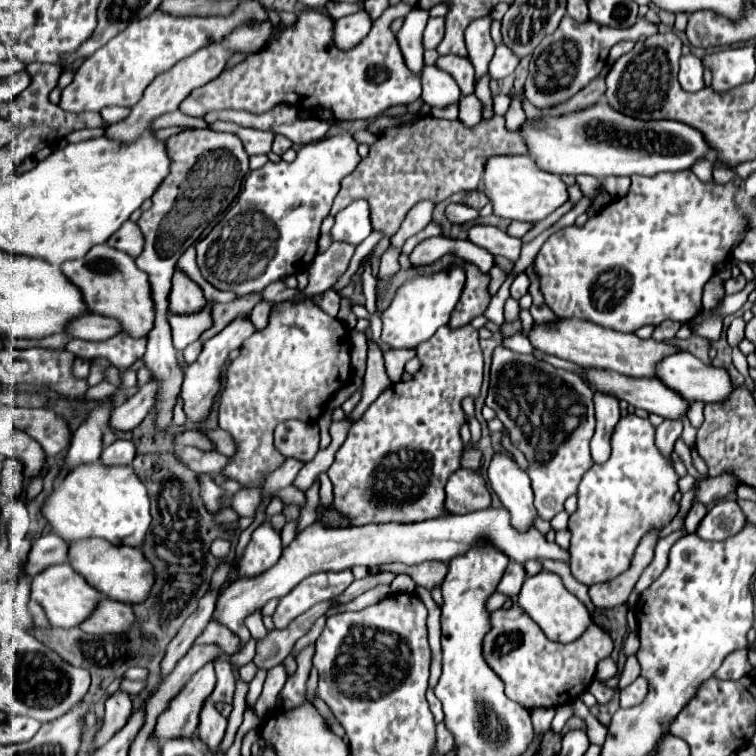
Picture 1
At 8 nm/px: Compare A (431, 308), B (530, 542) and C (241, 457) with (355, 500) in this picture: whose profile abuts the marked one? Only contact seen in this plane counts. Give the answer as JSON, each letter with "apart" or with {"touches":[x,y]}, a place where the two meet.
{"A":{"touches":[432,335]},"B":{"touches":[397,522]},"C":"apart"}

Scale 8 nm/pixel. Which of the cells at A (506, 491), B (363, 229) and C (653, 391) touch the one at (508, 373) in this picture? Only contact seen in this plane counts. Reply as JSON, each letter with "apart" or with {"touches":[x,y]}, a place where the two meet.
{"A":{"touches":[532,492]},"B":"apart","C":{"touches":[586,381]}}

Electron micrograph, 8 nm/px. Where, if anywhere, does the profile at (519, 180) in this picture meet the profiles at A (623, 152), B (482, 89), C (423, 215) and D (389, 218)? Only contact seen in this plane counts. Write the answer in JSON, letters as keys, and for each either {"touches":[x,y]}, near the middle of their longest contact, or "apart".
{"A":{"touches":[541,168]},"B":"apart","C":"apart","D":{"touches":[497,155]}}

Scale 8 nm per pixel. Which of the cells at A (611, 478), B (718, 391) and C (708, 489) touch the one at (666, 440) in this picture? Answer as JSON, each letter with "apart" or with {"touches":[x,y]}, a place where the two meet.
{"A":{"touches":[659,450]},"B":"apart","C":"apart"}

